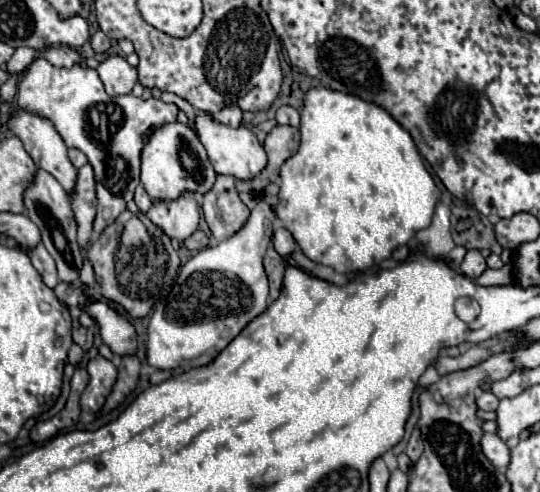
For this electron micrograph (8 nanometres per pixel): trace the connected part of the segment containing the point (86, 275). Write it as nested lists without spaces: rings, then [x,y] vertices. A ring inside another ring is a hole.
[[[84,255],[82,271],[80,271],[80,281],[82,281],[82,285],[86,285],[86,287],[92,287],[92,285],[94,285],[94,271],[92,271],[92,263],[88,261],[88,257],[86,257],[86,255]]]

